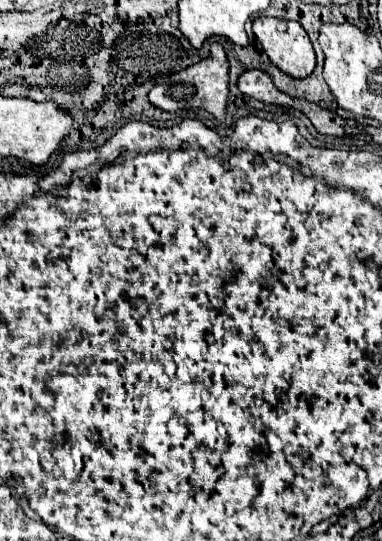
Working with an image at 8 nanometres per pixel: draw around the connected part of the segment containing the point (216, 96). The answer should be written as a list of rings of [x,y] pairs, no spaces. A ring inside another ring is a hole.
[[[212,42],[210,54],[204,60],[200,60],[200,62],[196,62],[180,72],[174,72],[162,84],[156,84],[148,92],[148,100],[150,100],[150,104],[154,104],[156,108],[162,108],[166,112],[200,108],[200,110],[210,112],[216,120],[224,122],[226,102],[228,102],[228,60],[226,60],[222,44]]]

